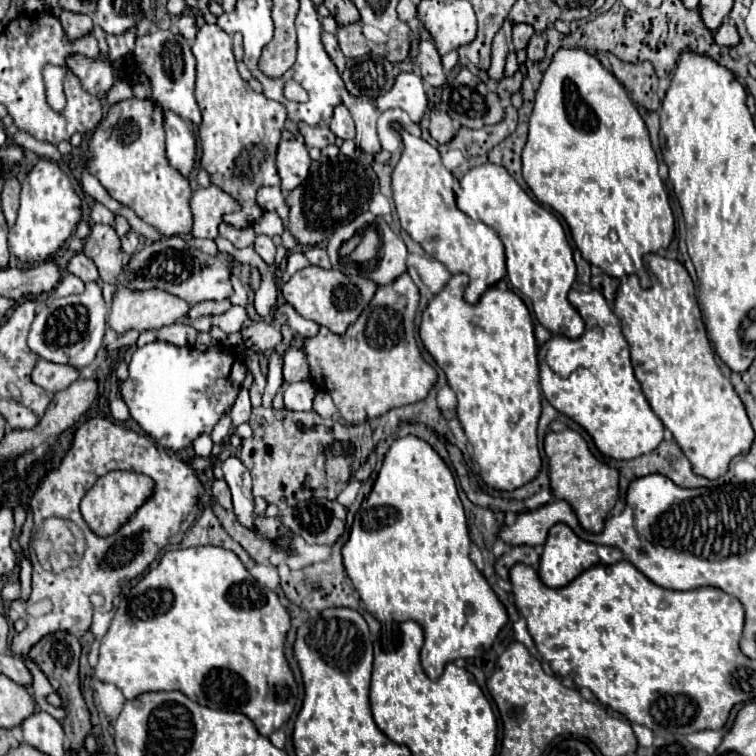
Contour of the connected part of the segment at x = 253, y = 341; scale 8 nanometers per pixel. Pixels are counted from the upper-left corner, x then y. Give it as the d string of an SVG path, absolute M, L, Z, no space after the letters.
M266 320L254 322L252 326L244 328L244 330L242 330L242 336L244 336L246 348L256 350L256 352L274 350L276 344L282 340L280 328L278 328L278 326L272 326L272 324L266 322Z

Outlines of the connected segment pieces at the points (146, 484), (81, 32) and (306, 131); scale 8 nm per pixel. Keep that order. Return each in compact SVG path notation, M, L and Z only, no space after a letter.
M114 470L108 472L106 476L98 478L98 482L86 492L86 496L80 502L80 512L90 530L96 536L110 536L118 532L134 514L136 510L154 494L154 482L152 478L138 474L138 472L128 472L128 470Z
M62 10L60 22L62 22L62 28L64 28L66 42L74 42L74 40L88 36L92 32L92 18L90 16L74 16L72 12Z
M298 124L300 134L306 140L306 146L316 146L316 148L324 148L328 144L334 144L336 136L330 132L328 126L318 126L318 128L310 128L308 124Z

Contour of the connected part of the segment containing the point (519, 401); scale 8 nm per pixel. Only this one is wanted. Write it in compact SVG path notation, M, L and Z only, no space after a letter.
M458 274L450 278L448 286L438 296L434 296L422 314L420 338L436 364L446 372L448 384L458 396L456 414L472 446L472 458L480 466L482 482L494 490L516 490L532 482L542 468L536 434L542 412L542 394L534 324L526 304L512 290L498 290L494 286L480 298L478 304L472 306L464 302L466 286L468 278Z

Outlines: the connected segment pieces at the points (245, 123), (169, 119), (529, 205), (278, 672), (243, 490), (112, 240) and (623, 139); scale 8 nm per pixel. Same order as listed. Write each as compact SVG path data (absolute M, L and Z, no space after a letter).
M204 24L196 40L192 44L192 54L196 58L196 102L202 110L202 124L200 124L200 140L202 140L202 168L212 176L212 184L218 184L224 192L234 196L242 202L242 210L230 216L224 216L224 222L234 228L252 226L260 216L262 208L254 204L256 190L260 186L278 186L278 170L274 168L274 156L280 142L280 132L286 122L286 108L282 104L268 100L264 94L258 94L246 84L236 68L236 60L232 54L232 36L228 36L216 24Z
M164 112L164 128L166 128L166 152L168 162L182 174L188 176L194 168L196 160L196 140L190 132L188 124L174 116L174 112Z
M498 164L474 166L456 188L458 208L472 220L494 228L506 248L506 266L510 284L530 298L538 322L552 334L578 338L584 332L584 320L568 302L568 290L576 278L572 248L560 220L532 200L520 184Z
M218 546L170 550L162 556L158 568L150 570L130 594L116 604L112 624L100 640L100 660L94 668L94 676L118 686L128 700L142 692L180 690L202 706L248 716L262 736L270 736L288 722L298 696L298 684L284 656L288 630L290 614L278 594L260 584L258 604L258 582L234 552Z
M230 456L222 464L224 480L232 490L232 504L236 520L246 528L256 528L254 516L254 496L252 496L252 478L248 468L238 460L238 456Z
M94 224L90 236L84 240L82 252L96 264L102 282L116 282L118 274L122 272L124 252L120 248L120 238L112 226Z
M560 48L554 54L536 94L522 164L526 184L542 204L564 216L584 260L604 268L612 278L638 274L640 284L644 288L650 286L642 258L648 252L668 248L674 238L674 215L664 181L658 174L658 158L650 144L648 128L622 84L598 58L576 48Z

